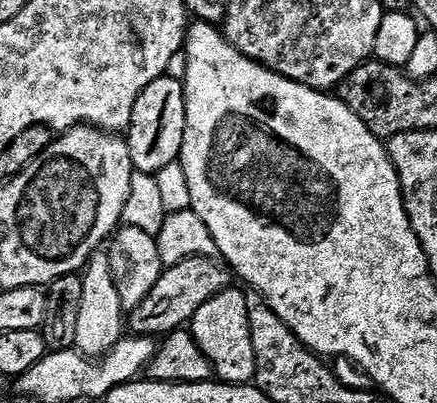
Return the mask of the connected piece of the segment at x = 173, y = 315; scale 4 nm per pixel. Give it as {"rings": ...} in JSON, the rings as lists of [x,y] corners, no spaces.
{"rings":[[[196,256],[166,267],[149,294],[128,313],[128,331],[136,337],[155,338],[184,327],[205,301],[230,287],[230,271],[218,264],[214,259]]]}

